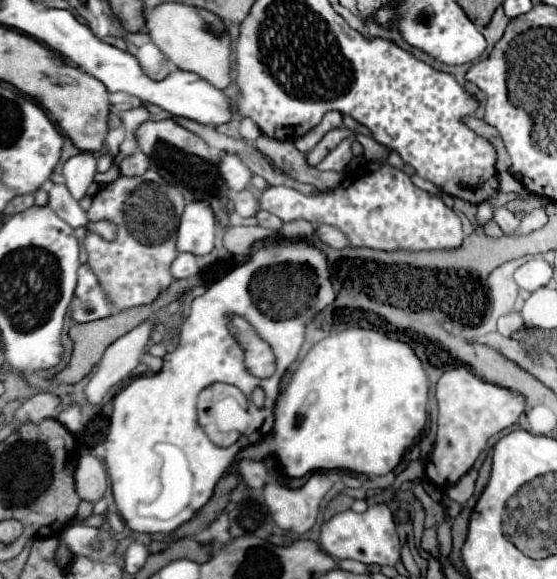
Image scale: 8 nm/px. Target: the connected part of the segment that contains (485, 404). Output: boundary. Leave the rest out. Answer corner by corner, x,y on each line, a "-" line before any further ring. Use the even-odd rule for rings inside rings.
453,368
439,378
437,402
437,440
429,456
429,464
433,464
433,470
427,470
427,476
441,488
451,486
461,476
465,476
473,468
477,456
487,448
489,438
513,426
525,408
523,396
513,394
507,388
487,384
465,368

